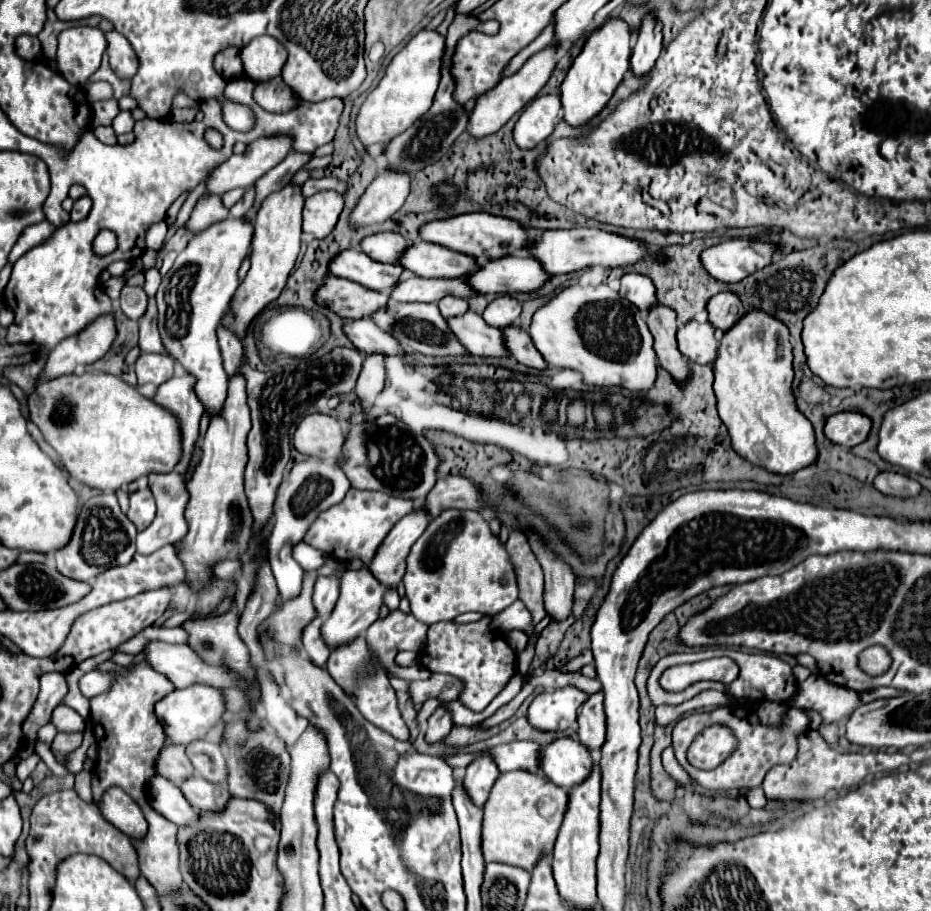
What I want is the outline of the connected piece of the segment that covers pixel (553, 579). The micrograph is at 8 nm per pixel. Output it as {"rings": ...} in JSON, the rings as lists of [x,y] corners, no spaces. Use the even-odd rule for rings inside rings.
{"rings":[[[528,535],[534,553],[544,571],[546,589],[544,589],[544,607],[552,621],[564,621],[572,613],[574,605],[574,575],[570,567],[558,561],[552,553],[544,551],[536,535]]]}

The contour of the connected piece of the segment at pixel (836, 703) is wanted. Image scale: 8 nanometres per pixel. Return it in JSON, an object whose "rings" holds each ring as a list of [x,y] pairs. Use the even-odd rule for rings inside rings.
{"rings":[[[810,675],[804,683],[798,685],[798,693],[792,703],[800,709],[816,709],[822,715],[824,723],[836,723],[846,721],[848,715],[856,709],[858,695],[856,691],[824,681],[822,675]]]}

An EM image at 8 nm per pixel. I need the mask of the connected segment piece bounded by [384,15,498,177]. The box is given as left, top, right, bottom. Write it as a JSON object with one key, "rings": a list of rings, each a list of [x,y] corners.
{"rings":[[[454,17],[452,25],[448,27],[448,37],[446,37],[446,48],[442,58],[441,71],[442,79],[440,79],[440,85],[438,85],[438,91],[434,95],[434,103],[432,107],[410,127],[406,129],[404,133],[400,133],[398,137],[394,137],[386,147],[384,147],[384,155],[386,155],[386,167],[388,171],[408,171],[410,177],[418,171],[418,169],[424,169],[426,165],[430,163],[436,163],[448,149],[450,145],[454,143],[454,139],[466,131],[468,127],[468,113],[464,111],[464,107],[460,107],[458,103],[454,103],[452,99],[452,91],[454,91],[454,79],[450,75],[450,69],[452,66],[452,51],[458,43],[460,37],[464,37],[468,31],[472,29],[480,29],[482,33],[486,35],[494,35],[498,31],[498,23],[496,21],[486,21],[486,23],[480,23],[478,19],[474,17]]]}

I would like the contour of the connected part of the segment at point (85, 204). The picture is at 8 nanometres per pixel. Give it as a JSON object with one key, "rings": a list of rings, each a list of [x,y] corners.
{"rings":[[[88,195],[80,197],[80,199],[74,203],[72,211],[70,211],[70,219],[72,219],[72,221],[82,221],[82,219],[90,213],[90,207],[92,207],[92,199],[90,199]]]}

